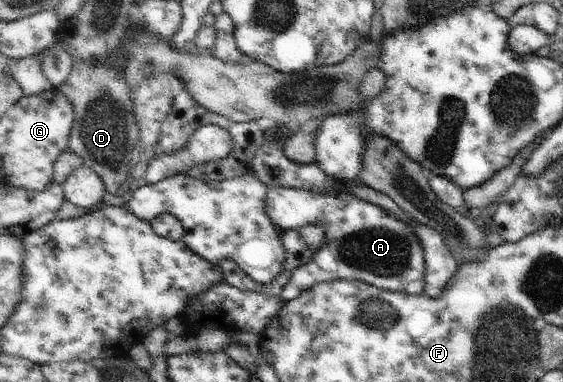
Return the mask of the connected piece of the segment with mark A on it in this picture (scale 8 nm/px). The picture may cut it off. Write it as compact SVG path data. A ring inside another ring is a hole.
M280 186L268 189L265 204L266 213L277 229L298 229L314 222L325 227L322 247L308 263L292 272L280 292L279 298L284 304L317 283L339 279L359 279L390 291L423 293L426 266L421 243L409 224L381 207L336 189L314 194Z

